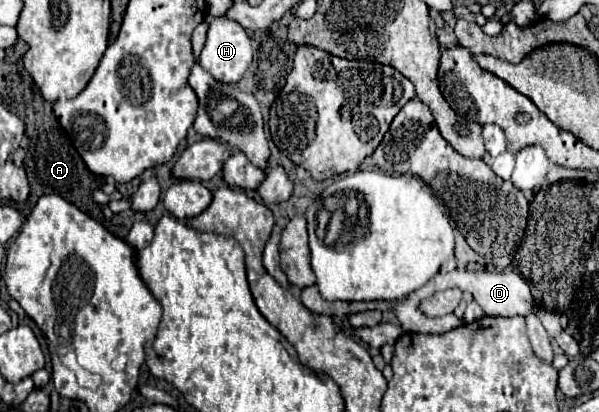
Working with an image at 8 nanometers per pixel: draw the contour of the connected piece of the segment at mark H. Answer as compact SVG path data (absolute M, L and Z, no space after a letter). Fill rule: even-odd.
M206 17L210 29L208 29L208 37L204 43L204 49L200 53L200 65L216 79L222 83L238 83L242 79L242 75L246 73L246 69L252 63L252 45L250 45L250 37L246 35L244 27L238 25L236 21L228 19L228 17Z

